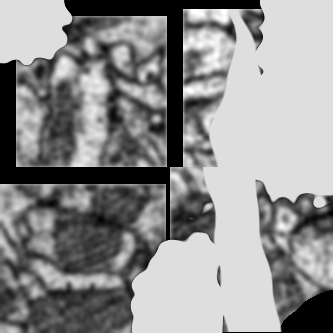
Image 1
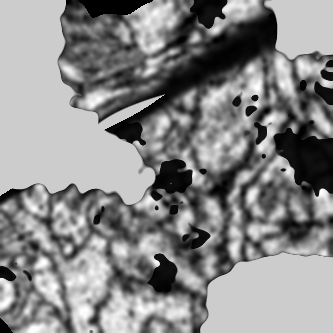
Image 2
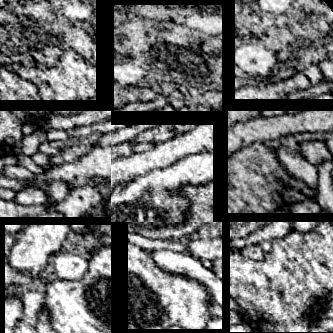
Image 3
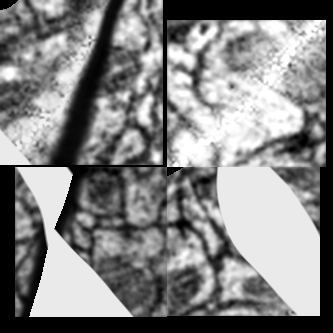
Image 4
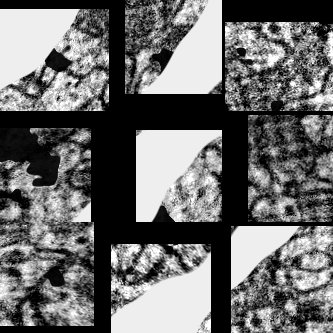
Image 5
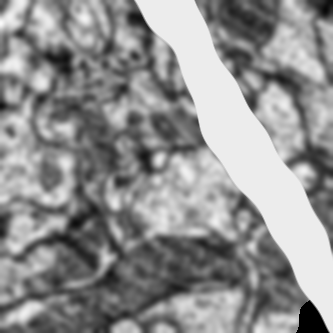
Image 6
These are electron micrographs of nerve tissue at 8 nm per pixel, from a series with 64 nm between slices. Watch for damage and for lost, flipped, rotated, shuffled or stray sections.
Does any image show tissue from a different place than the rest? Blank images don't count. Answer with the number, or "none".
3

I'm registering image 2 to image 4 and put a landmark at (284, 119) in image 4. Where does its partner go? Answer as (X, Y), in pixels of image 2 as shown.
(103, 262)

